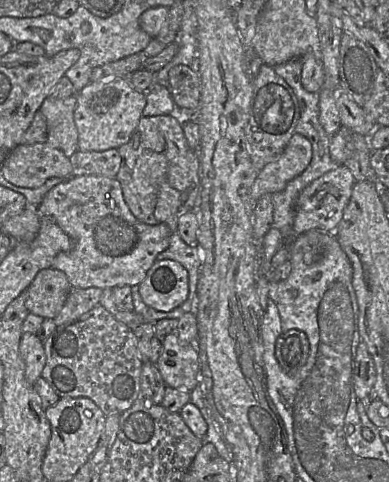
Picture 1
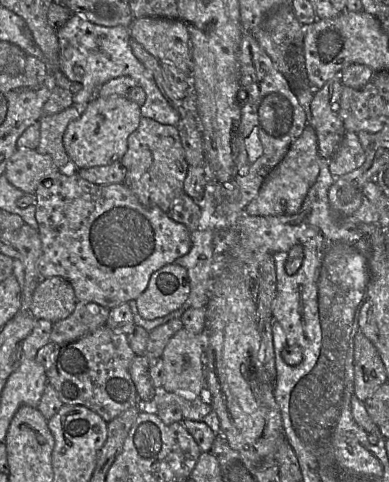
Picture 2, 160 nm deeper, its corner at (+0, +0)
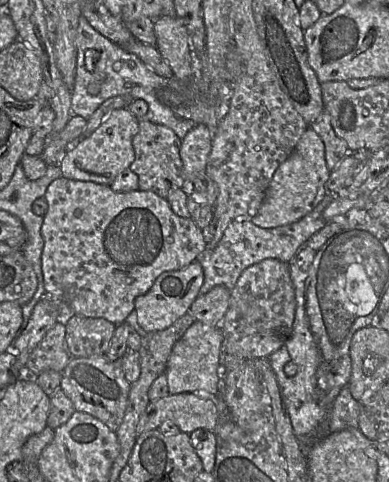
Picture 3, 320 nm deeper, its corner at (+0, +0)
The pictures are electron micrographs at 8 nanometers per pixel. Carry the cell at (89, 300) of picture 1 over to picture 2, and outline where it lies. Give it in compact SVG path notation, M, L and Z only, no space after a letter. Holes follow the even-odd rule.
M78 301L67 318L53 323L51 342L66 344L77 341L106 325L108 316L109 309L94 302Z

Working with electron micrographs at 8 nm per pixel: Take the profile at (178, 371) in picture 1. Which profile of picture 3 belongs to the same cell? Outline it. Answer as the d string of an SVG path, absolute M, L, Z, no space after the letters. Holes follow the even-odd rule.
M195 321L175 343L166 365L169 394L208 393L218 397L218 382L222 372L223 333L220 326Z

